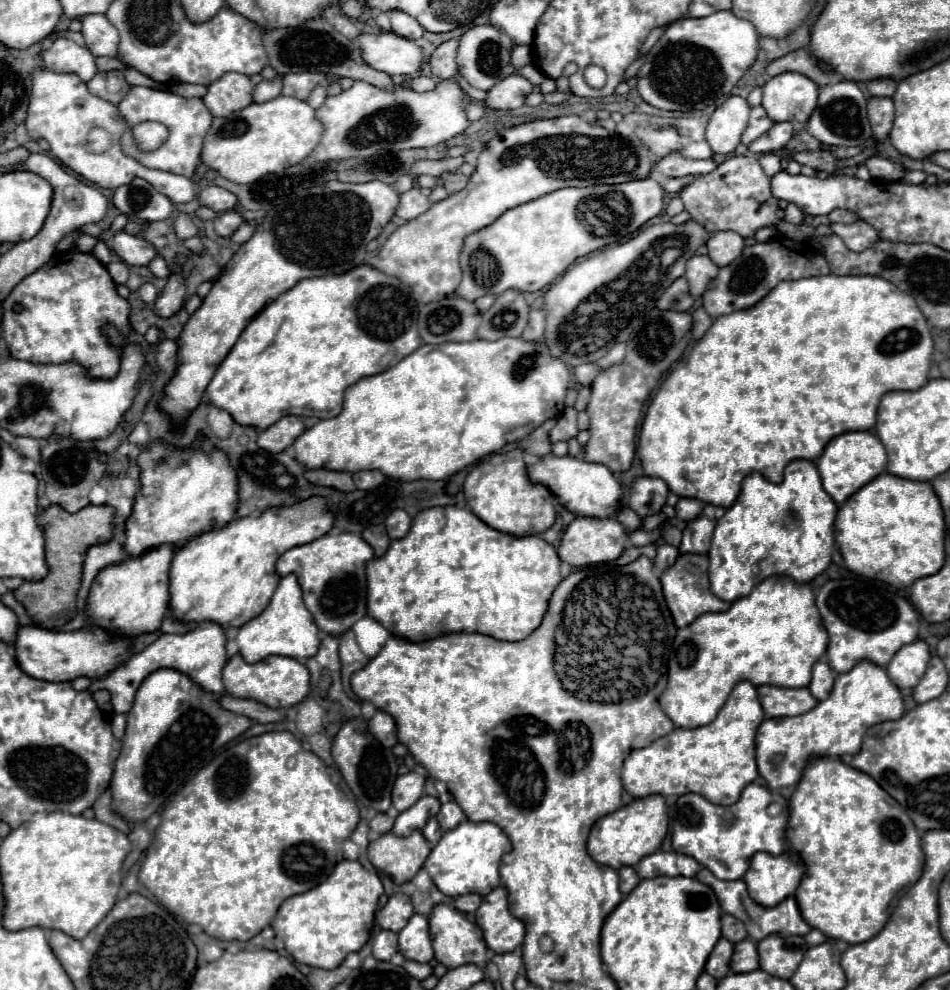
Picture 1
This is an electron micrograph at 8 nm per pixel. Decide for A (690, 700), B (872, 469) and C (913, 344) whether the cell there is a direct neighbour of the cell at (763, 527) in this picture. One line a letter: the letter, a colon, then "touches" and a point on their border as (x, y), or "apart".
A: touches (769, 577)
B: touches (823, 487)
C: touches (767, 477)

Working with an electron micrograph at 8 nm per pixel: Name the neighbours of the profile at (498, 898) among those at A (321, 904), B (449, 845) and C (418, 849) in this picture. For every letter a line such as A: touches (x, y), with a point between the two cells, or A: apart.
A: apart
B: touches (491, 889)
C: apart

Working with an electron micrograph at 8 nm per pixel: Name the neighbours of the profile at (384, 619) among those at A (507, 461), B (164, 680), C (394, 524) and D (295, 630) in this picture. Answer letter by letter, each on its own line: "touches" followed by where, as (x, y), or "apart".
A: touches (497, 529)
B: apart
C: touches (407, 533)
D: apart

